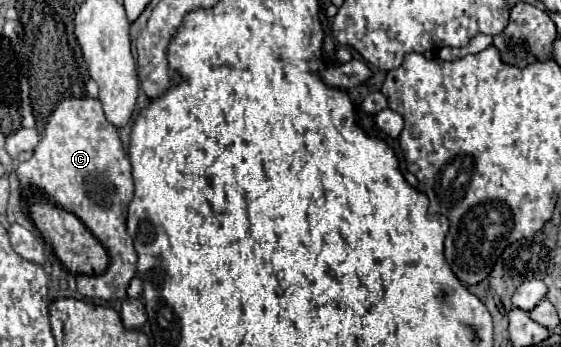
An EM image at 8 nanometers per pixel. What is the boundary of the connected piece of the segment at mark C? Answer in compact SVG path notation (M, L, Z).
M62 99L52 111L44 137L32 157L18 165L20 191L40 189L58 207L74 213L92 235L106 247L110 265L102 275L76 275L78 291L84 297L124 299L126 287L136 273L136 251L126 233L126 211L134 197L130 161L122 147L118 129L104 117L100 99Z

